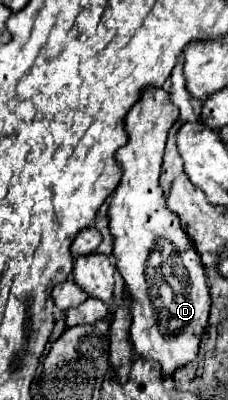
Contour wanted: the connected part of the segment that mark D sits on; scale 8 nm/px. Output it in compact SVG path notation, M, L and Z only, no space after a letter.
M163 88L145 90L125 118L129 142L119 148L115 156L123 168L123 178L109 198L109 230L115 236L113 256L129 296L119 302L109 340L111 364L121 384L129 374L133 346L137 356L155 360L165 374L173 374L179 366L197 358L199 342L207 328L211 308L207 276L193 242L179 224L179 216L167 208L159 184L167 132L177 118L179 108L169 100L169 94Z

